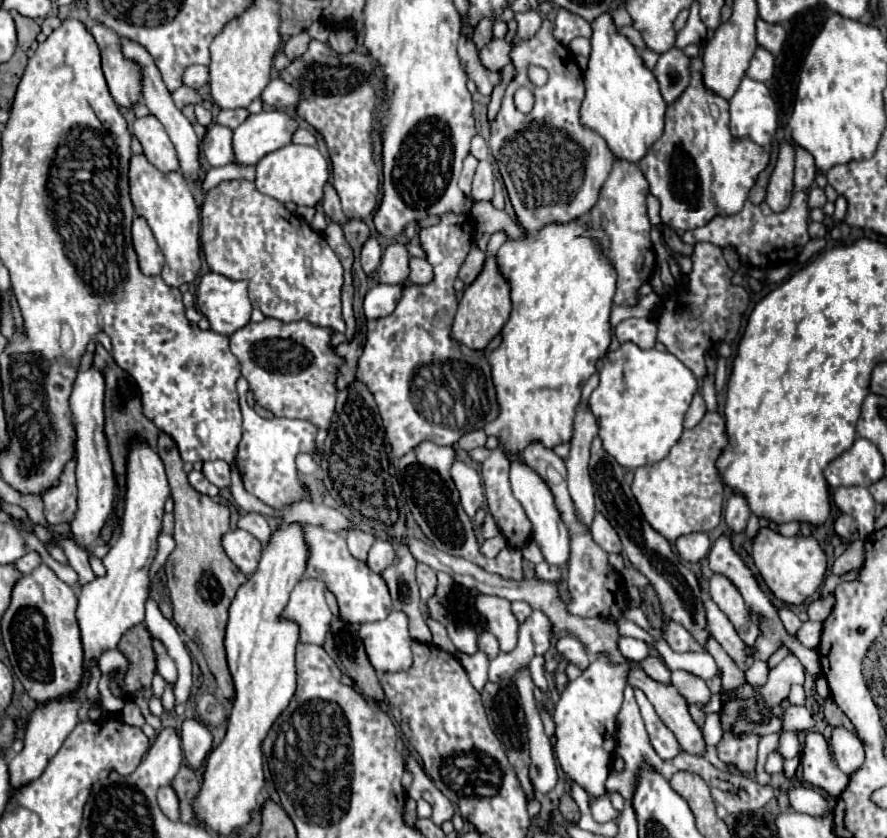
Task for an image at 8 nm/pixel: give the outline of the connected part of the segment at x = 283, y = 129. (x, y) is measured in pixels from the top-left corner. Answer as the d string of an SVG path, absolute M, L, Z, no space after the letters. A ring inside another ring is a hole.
M277 109L249 115L245 123L233 131L235 163L255 165L269 151L289 145L299 127L295 117Z

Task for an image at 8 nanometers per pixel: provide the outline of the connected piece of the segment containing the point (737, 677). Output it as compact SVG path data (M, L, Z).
M709 637L709 641L707 641L707 651L713 655L713 659L721 671L725 689L735 689L745 683L745 673L731 661L731 657L727 657L727 653L723 653L721 645L713 637Z

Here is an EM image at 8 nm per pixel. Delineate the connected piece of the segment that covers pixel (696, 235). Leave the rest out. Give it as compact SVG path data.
M797 147L797 157L795 157L795 181L793 181L793 197L791 203L785 211L775 213L769 209L769 205L763 201L759 205L753 205L751 201L745 201L745 207L741 213L731 215L731 217L715 217L709 221L705 227L699 227L695 231L685 231L681 235L683 243L699 243L699 241L709 241L719 247L733 247L745 267L777 267L783 263L793 261L801 253L801 249L809 241L807 225L809 225L809 207L807 207L807 189L813 187L815 183L815 161L813 157Z

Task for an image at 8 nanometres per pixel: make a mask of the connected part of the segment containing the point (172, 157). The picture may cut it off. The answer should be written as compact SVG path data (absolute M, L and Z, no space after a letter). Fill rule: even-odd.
M155 115L135 119L133 135L141 141L143 153L147 157L147 161L151 165L155 165L155 169L159 169L161 173L171 173L171 171L179 169L179 159L177 159L175 147L171 143L169 135L165 133L161 121Z

